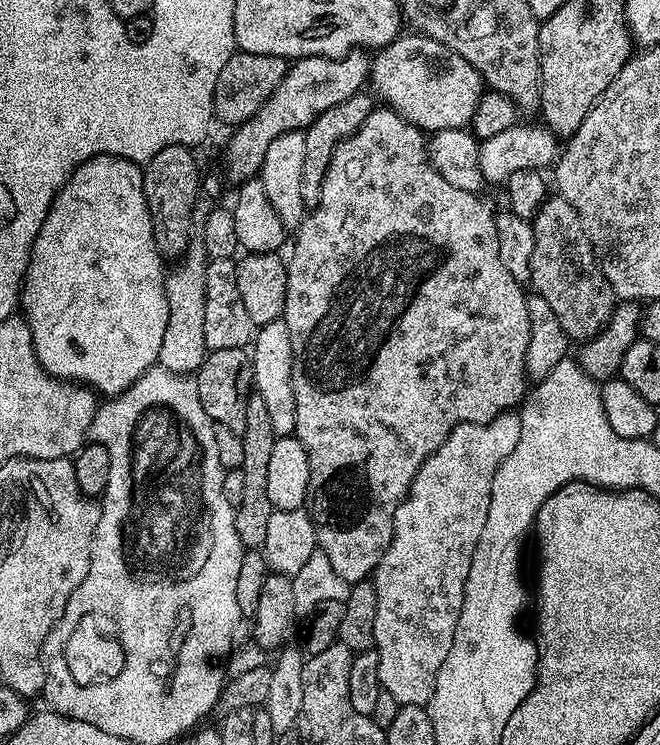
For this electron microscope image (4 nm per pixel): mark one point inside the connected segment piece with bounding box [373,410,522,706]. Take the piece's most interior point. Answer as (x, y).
(420, 582)

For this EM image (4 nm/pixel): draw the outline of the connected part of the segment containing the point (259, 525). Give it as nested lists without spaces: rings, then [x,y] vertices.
[[[249,395],[246,404],[246,430],[240,433],[242,438],[242,479],[244,493],[242,502],[235,505],[236,517],[234,518],[234,530],[238,530],[238,538],[243,542],[245,549],[263,549],[266,542],[266,522],[270,522],[270,514],[274,510],[270,502],[270,494],[266,494],[268,485],[268,464],[270,454],[277,442],[277,435],[270,426],[270,417],[266,411],[266,405],[258,395]]]

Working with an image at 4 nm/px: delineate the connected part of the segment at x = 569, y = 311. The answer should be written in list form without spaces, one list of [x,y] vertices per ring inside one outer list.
[[[550,196],[533,216],[534,249],[529,283],[547,302],[558,324],[574,342],[592,339],[608,324],[616,305],[616,295],[596,262],[589,236],[578,212],[561,196]]]

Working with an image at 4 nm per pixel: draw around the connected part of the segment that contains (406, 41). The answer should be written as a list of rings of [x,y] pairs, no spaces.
[[[411,35],[397,36],[371,57],[370,88],[375,99],[425,134],[451,128],[467,129],[482,95],[478,70],[442,42],[429,36]]]

